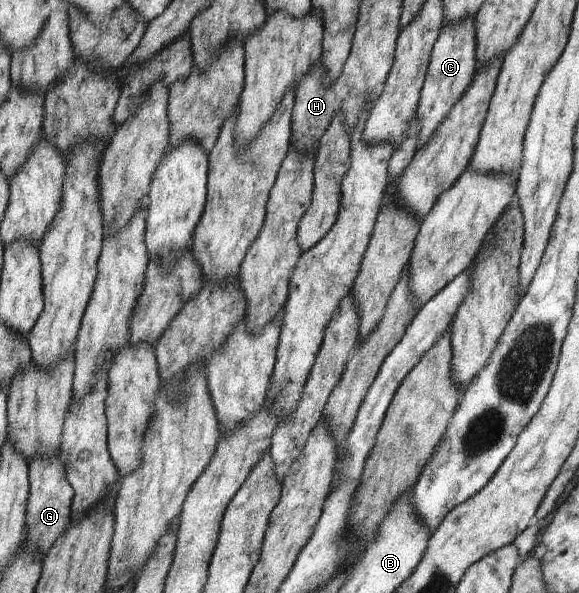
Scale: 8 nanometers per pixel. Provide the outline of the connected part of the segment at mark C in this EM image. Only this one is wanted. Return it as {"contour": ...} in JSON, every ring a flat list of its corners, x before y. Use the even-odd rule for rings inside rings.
{"contour":[[463,18,463,22,447,24,440,28,430,52,429,66,426,69,425,80,422,82,421,96,418,97,417,113,414,118,418,122,417,148,425,146,435,136,435,128,449,114,451,106,461,98,461,95,471,84,475,72,475,30,474,18]]}

